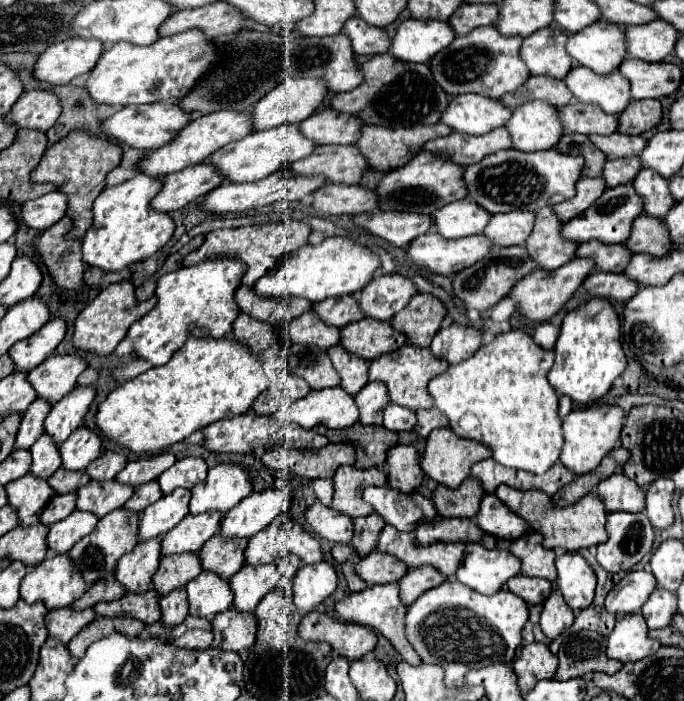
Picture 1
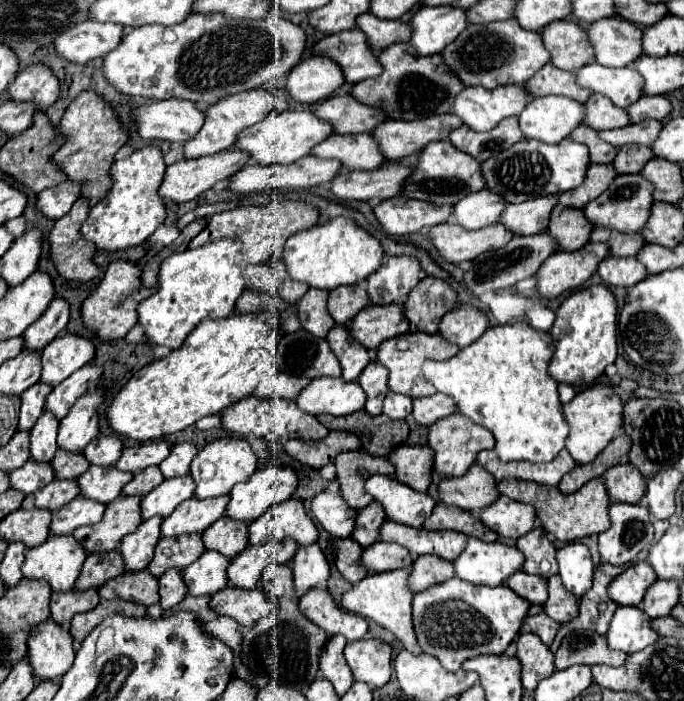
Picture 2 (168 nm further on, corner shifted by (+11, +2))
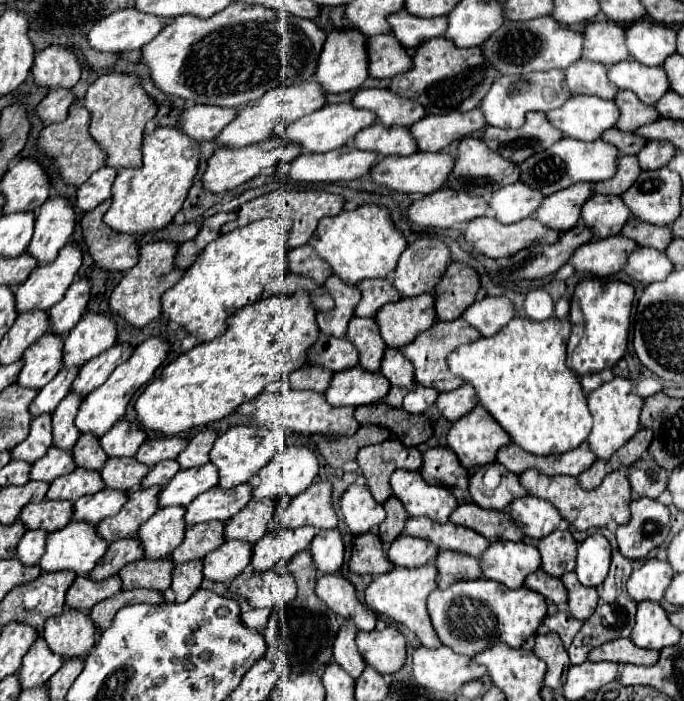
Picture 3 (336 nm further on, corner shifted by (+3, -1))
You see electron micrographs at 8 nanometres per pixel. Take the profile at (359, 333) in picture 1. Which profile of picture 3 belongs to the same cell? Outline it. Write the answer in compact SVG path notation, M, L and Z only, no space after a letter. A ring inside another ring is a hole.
M433 294L417 298L401 298L385 304L375 314L381 338L387 348L403 348L425 332L433 322Z

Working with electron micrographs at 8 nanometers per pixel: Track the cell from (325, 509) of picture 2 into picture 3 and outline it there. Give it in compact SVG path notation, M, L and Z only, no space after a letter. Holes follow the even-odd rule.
M349 486L339 500L339 510L353 534L365 534L377 528L385 518L383 506L373 500L367 486Z

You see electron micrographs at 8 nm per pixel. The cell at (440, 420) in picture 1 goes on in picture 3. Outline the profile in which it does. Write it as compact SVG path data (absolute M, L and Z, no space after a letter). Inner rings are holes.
M465 384L453 392L439 394L435 400L437 410L449 422L455 422L455 420L463 418L465 414L469 414L469 410L473 410L475 404L477 404L477 396L473 394L473 388L465 386Z

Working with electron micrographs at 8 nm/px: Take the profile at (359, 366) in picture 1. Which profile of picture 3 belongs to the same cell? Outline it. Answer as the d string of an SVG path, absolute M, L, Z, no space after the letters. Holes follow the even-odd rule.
M351 318L347 340L359 352L359 366L367 372L377 372L381 366L385 344L381 342L375 318Z

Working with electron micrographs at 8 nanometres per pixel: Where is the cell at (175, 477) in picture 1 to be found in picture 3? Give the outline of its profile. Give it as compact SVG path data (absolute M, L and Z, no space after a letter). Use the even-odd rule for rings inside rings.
M199 432L189 444L187 448L177 456L177 462L181 466L181 470L187 470L187 468L195 468L195 466L203 466L205 462L209 462L209 450L215 442L217 434L215 432Z

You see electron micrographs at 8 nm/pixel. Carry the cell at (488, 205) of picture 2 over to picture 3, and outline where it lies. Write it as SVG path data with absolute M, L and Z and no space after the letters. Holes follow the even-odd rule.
M517 182L493 192L489 200L489 208L493 210L495 220L503 224L511 224L529 218L541 202L543 202L541 194L533 194L529 186L521 186L521 182Z

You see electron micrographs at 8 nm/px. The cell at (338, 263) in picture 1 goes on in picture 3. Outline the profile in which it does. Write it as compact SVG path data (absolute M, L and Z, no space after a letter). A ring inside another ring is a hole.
M373 204L339 212L333 218L323 218L307 244L325 264L329 264L331 274L349 284L357 284L365 278L387 278L407 246L403 234L395 230L389 212Z

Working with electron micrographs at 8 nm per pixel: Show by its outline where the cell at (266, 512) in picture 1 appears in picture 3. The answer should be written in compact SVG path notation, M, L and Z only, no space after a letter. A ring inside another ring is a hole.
M285 446L259 474L253 500L299 496L319 472L317 456L305 446Z

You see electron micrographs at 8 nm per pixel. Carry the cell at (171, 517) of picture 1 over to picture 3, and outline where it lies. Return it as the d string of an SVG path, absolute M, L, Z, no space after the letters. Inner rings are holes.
M205 464L201 468L189 468L179 470L171 482L161 490L159 494L159 506L187 506L191 504L199 494L213 488L217 484L217 470L213 470L213 464Z

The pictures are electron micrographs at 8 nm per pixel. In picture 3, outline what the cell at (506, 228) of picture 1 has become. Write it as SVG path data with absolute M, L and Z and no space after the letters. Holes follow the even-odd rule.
M591 184L581 186L569 186L569 190L561 190L557 194L551 194L541 202L541 206L535 210L535 218L557 232L571 230L579 222L579 210L585 204Z

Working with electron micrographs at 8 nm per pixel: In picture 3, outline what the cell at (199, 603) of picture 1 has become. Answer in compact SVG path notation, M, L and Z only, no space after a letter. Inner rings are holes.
M223 542L203 558L203 576L211 582L231 582L249 564L251 546L247 542Z

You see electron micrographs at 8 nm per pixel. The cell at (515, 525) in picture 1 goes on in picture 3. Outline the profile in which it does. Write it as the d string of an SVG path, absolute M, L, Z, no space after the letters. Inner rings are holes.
M523 496L511 502L509 514L529 538L543 538L561 522L555 506L549 506L549 502L535 496Z

